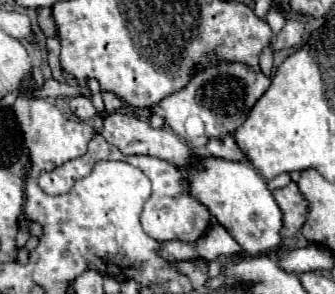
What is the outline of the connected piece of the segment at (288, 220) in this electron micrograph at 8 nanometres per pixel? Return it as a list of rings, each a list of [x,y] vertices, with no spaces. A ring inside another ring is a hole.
[[[290,183],[284,189],[276,189],[272,191],[278,207],[282,209],[282,237],[292,237],[296,231],[300,231],[300,227],[306,221],[306,201],[300,195],[296,183]]]

